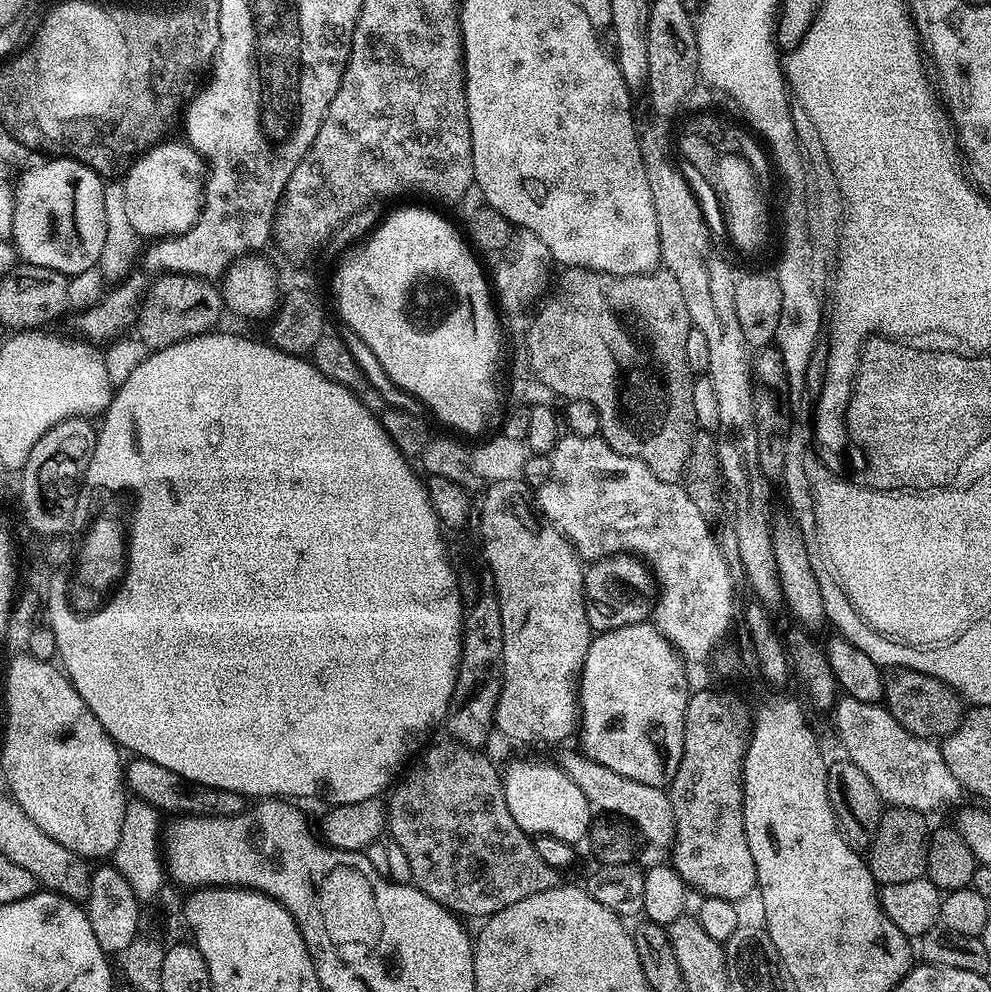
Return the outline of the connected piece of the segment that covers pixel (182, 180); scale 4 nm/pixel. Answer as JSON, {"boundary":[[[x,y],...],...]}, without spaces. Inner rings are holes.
{"boundary":[[[161,141],[128,168],[123,179],[126,218],[142,238],[180,236],[196,224],[204,203],[207,165],[185,141]]]}

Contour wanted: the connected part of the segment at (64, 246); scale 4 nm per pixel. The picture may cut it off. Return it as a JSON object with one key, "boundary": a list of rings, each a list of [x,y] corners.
{"boundary":[[[48,158],[45,164],[36,164],[33,168],[28,168],[20,176],[20,185],[14,188],[14,203],[12,205],[12,238],[14,251],[25,265],[33,264],[46,270],[58,270],[63,276],[69,278],[82,274],[83,271],[97,267],[102,254],[102,246],[106,246],[106,206],[104,205],[105,181],[94,170],[90,170],[86,165],[78,163],[71,158]]]}

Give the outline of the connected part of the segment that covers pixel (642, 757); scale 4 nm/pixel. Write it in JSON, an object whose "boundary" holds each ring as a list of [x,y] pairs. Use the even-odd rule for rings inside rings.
{"boundary":[[[655,623],[631,624],[615,628],[609,632],[593,635],[590,646],[586,650],[584,665],[580,671],[580,723],[578,737],[580,736],[579,751],[594,762],[606,766],[606,770],[614,770],[614,774],[622,774],[622,778],[634,778],[634,782],[642,782],[646,786],[667,789],[671,785],[674,774],[678,774],[678,766],[682,762],[684,753],[684,711],[688,705],[690,687],[688,688],[688,672],[686,661],[676,647],[665,638],[656,628]]]}

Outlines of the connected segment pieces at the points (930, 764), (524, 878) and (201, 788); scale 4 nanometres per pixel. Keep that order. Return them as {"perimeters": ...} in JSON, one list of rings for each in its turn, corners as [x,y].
{"perimeters":[[[[844,696],[837,699],[834,709],[836,732],[840,735],[843,755],[874,782],[881,801],[892,808],[903,808],[931,814],[935,808],[956,804],[962,797],[958,778],[950,774],[950,766],[940,753],[939,743],[910,734],[888,713],[883,703],[858,702]]],[[[459,742],[447,743],[433,743],[407,769],[408,777],[406,772],[391,789],[392,801],[389,799],[386,804],[386,832],[389,837],[392,835],[391,843],[400,847],[408,863],[411,883],[461,918],[487,918],[506,906],[514,906],[514,902],[522,902],[522,898],[530,898],[530,894],[542,894],[542,890],[557,888],[562,882],[561,873],[546,866],[546,861],[538,855],[533,837],[523,832],[510,815],[501,769],[496,769],[491,758],[483,756],[483,751]]],[[[132,758],[126,764],[126,788],[137,800],[145,800],[150,807],[161,814],[183,814],[185,816],[237,816],[245,811],[245,797],[236,792],[222,790],[205,784],[195,784],[193,780],[182,778],[166,766],[158,766],[149,760]]]]}

